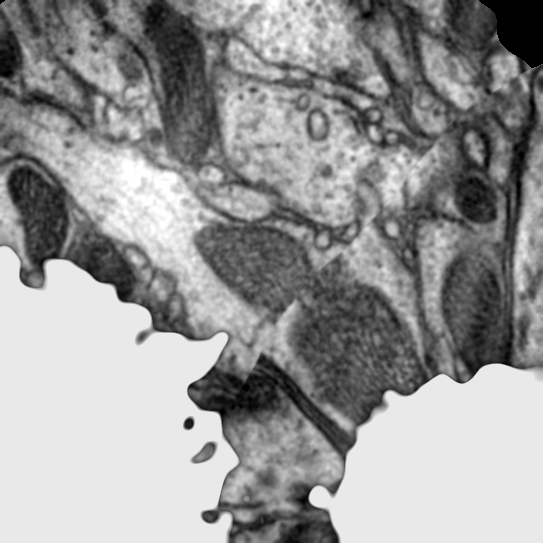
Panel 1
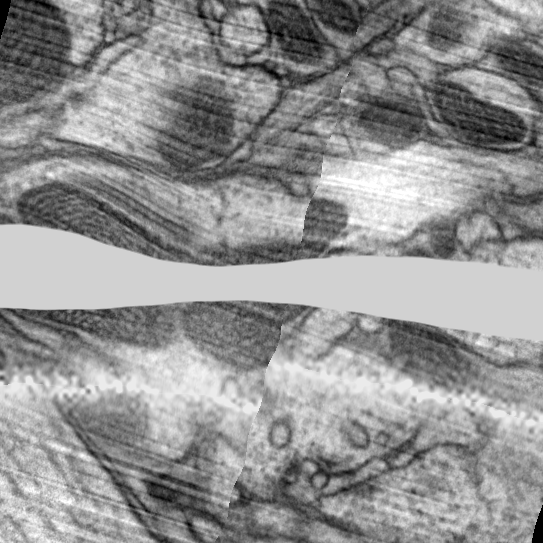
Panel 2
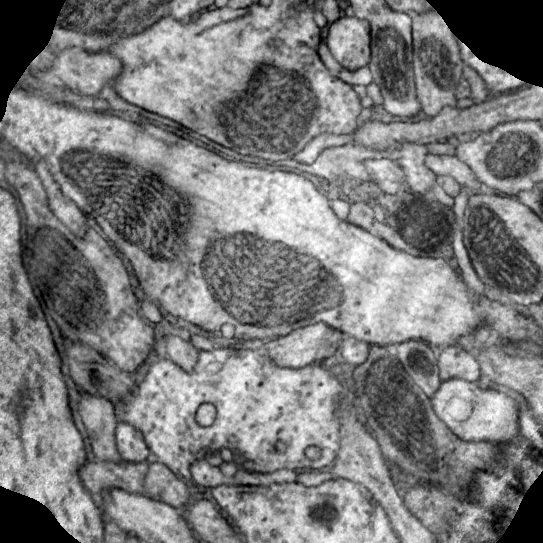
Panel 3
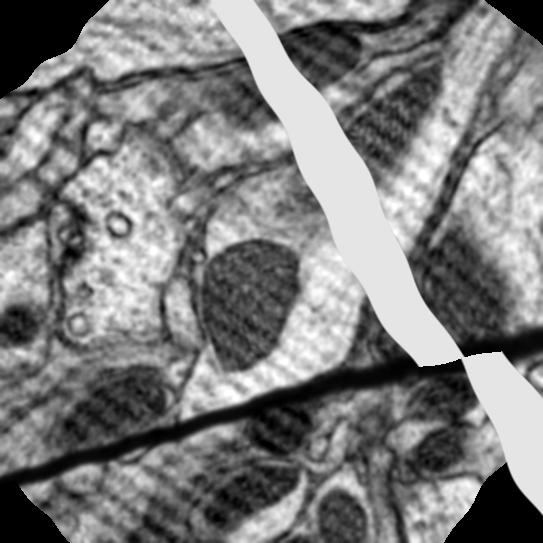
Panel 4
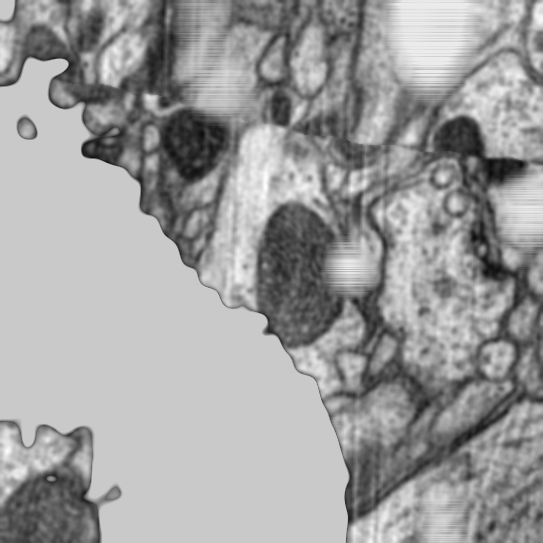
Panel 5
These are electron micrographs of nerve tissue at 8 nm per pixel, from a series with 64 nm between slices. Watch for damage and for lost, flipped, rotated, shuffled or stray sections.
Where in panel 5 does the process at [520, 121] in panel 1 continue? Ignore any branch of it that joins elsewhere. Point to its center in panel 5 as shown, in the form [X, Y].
[526, 372]

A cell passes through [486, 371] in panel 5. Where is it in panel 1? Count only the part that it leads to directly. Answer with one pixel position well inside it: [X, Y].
[474, 149]

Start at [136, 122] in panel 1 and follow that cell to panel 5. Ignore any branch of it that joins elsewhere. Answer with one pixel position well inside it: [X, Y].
[271, 65]

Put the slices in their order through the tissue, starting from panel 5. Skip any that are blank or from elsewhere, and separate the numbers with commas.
5, 4, 3, 2, 1

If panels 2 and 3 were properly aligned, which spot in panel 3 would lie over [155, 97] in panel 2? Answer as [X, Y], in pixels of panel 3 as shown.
[242, 76]

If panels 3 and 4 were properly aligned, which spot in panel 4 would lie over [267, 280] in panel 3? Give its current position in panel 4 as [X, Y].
[246, 300]

